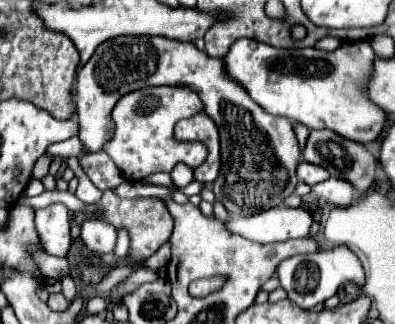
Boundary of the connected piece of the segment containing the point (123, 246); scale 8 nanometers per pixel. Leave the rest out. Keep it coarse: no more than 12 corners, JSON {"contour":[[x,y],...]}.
{"contour":[[125,227],[119,229],[115,255],[125,257],[129,253],[129,239]]}

